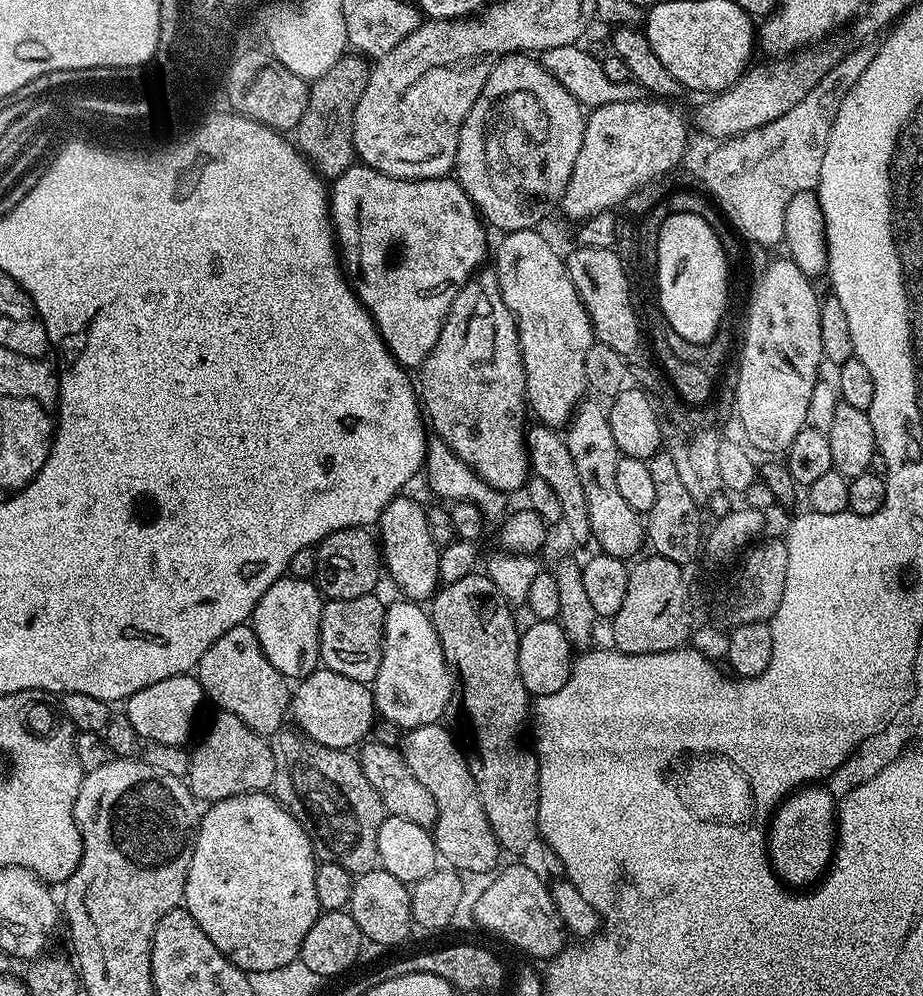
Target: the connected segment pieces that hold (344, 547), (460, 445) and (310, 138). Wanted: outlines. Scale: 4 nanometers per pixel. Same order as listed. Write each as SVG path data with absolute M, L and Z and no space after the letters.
M343 528L320 541L316 548L318 566L314 583L328 600L349 600L371 596L382 576L382 549L368 528Z
M481 270L462 285L444 318L442 334L438 334L438 342L434 342L434 350L430 350L420 365L418 375L418 399L431 429L433 426L436 430L435 435L491 488L505 494L519 488L521 491L530 479L528 447L524 445L524 415L528 416L530 412L526 370L520 353L516 319L502 298L495 271Z
M346 54L326 70L317 80L311 81L306 102L306 114L294 130L294 143L301 156L324 178L341 176L352 164L357 163L356 147L352 137L354 110L366 82L370 64L359 54Z

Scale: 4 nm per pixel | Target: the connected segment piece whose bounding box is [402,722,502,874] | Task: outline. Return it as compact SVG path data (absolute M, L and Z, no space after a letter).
M437 722L411 729L402 740L404 761L406 766L410 766L410 774L414 774L414 778L418 778L426 790L430 790L438 806L438 818L431 834L439 859L461 874L488 872L501 863L502 849L490 830L486 810L482 810L465 753L462 748L460 752L455 738L444 726Z

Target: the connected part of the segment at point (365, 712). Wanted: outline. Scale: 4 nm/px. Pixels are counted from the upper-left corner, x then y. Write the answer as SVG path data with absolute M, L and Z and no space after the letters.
M321 666L295 685L290 696L290 716L296 719L295 727L314 742L352 750L373 731L378 713L369 685L354 682L354 678L346 678L346 674Z

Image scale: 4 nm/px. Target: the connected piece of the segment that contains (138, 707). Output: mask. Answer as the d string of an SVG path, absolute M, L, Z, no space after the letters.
M185 674L162 678L162 682L154 682L154 686L146 686L129 696L126 701L126 714L130 718L130 726L134 726L141 741L184 746L189 743L187 740L192 732L192 723L203 704L206 704L206 697L202 686L195 675Z

